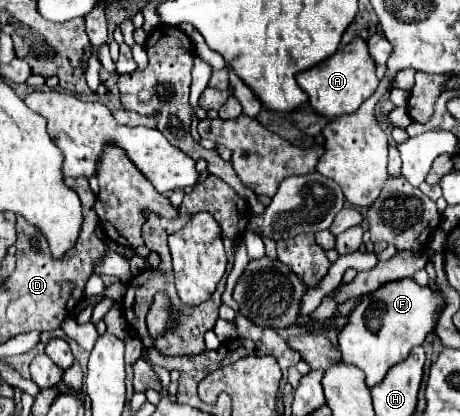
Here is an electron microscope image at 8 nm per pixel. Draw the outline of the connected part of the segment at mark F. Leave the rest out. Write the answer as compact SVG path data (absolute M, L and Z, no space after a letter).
M408 277L380 287L370 297L362 297L360 305L350 313L350 323L338 335L342 361L362 369L366 373L366 385L372 389L394 363L408 357L412 347L424 343L426 335L434 329L440 307L444 307L442 293L432 293L430 287L420 287Z

